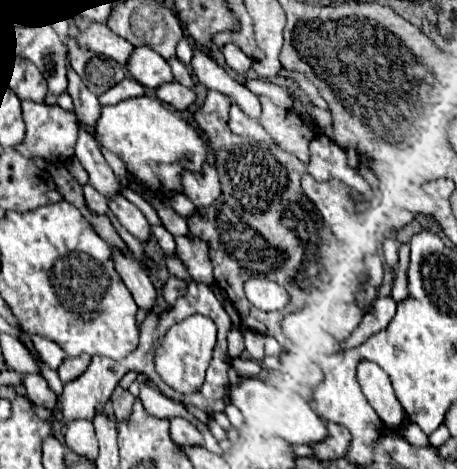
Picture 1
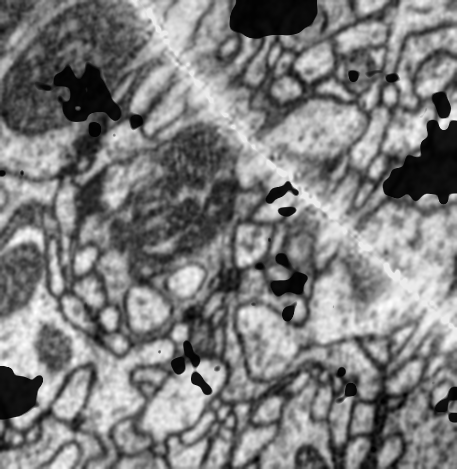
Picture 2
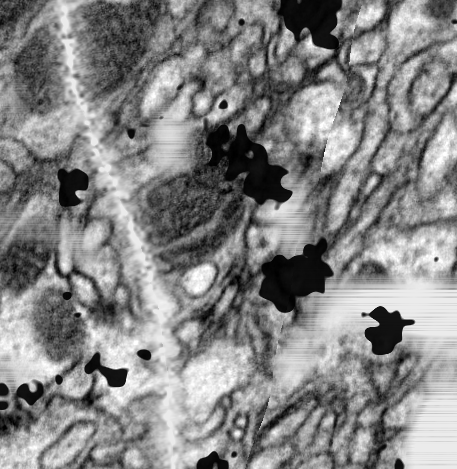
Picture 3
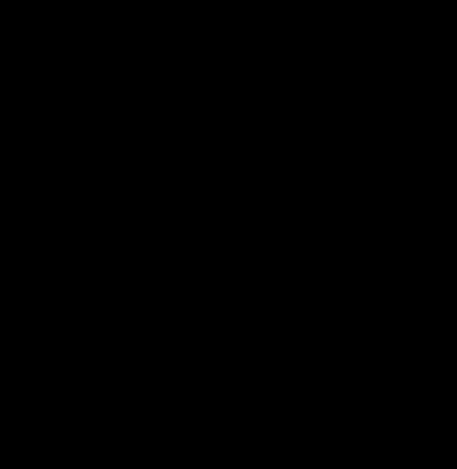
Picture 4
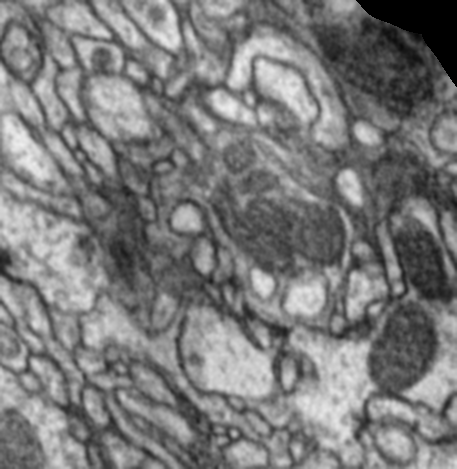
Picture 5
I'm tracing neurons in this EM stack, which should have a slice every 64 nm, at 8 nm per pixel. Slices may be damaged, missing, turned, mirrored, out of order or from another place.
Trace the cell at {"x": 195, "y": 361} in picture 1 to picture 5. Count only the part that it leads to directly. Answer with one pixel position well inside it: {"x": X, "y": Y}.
{"x": 64, "y": 260}

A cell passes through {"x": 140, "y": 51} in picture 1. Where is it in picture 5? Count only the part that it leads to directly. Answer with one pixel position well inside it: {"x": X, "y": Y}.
{"x": 112, "y": 13}

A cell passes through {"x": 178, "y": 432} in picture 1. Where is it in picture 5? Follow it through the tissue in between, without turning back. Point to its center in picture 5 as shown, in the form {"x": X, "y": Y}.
{"x": 152, "y": 384}

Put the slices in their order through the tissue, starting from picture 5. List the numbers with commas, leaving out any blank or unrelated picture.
5, 3, 2, 1

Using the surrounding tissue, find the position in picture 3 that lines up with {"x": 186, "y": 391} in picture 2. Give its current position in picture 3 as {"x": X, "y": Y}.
{"x": 195, "y": 390}

